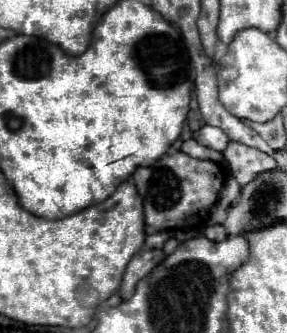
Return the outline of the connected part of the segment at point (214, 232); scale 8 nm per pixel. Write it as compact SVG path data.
M222 225L206 227L206 229L202 231L202 235L204 235L206 239L210 239L210 241L224 241L224 239L226 239L226 231L224 231Z

